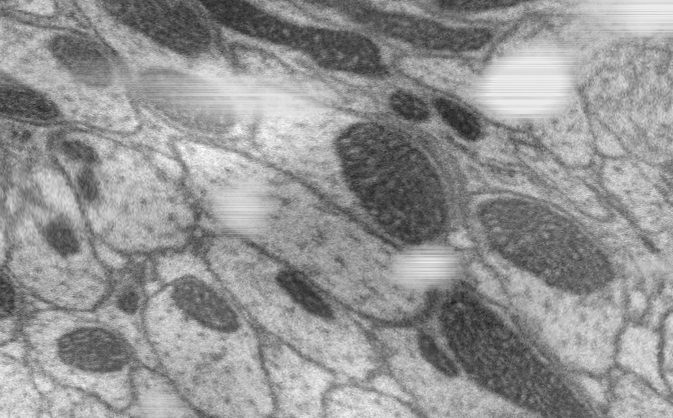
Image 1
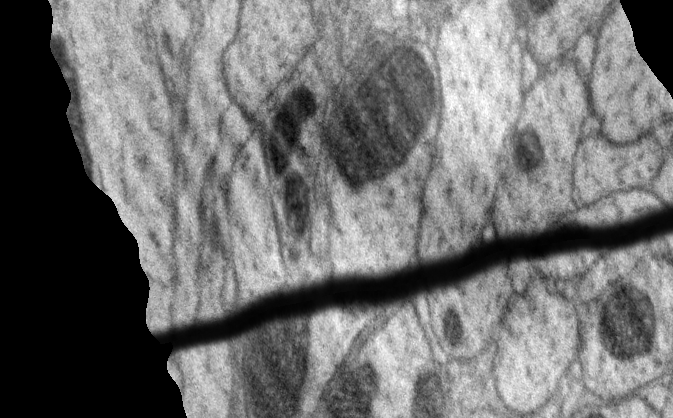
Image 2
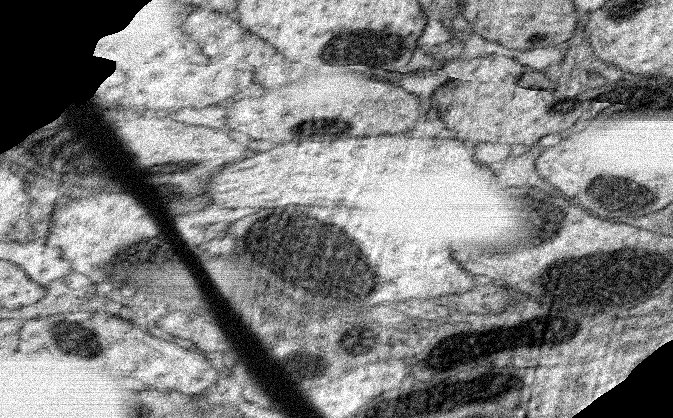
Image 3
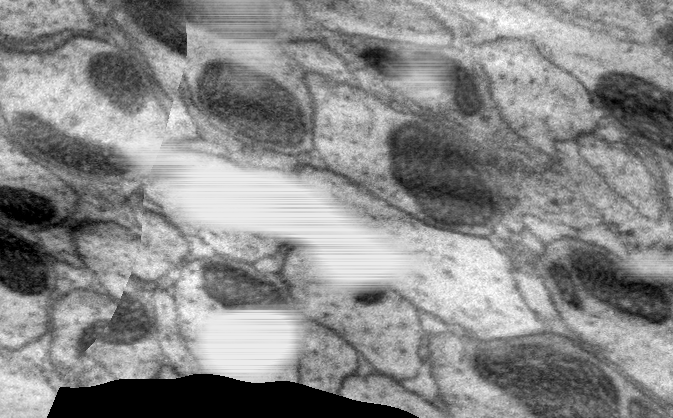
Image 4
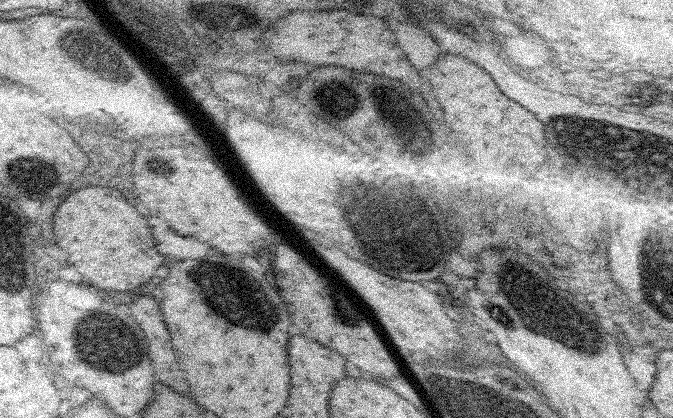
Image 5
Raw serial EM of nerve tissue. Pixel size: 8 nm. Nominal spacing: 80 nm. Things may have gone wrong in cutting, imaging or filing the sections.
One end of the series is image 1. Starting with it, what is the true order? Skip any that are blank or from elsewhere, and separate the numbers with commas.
1, 3, 5, 2, 4

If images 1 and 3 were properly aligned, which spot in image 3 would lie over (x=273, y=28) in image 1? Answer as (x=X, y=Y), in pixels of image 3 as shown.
(x=513, y=339)

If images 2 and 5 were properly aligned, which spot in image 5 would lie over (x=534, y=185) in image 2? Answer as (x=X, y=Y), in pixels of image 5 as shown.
(x=329, y=309)

